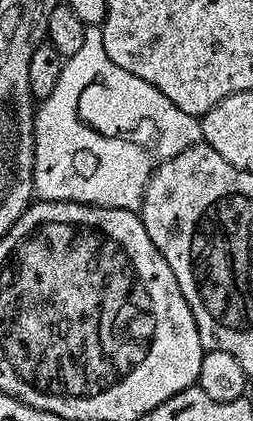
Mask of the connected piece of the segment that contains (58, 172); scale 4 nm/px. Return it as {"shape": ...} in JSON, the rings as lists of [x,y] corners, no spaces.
{"shape":[[[98,27],[87,28],[80,51],[76,51],[76,55],[65,58],[60,71],[60,80],[56,83],[56,87],[52,87],[52,95],[41,98],[40,104],[34,110],[34,131],[34,192],[41,200],[75,201],[81,205],[99,205],[109,209],[135,211],[142,208],[142,196],[151,173],[163,161],[180,155],[180,151],[202,141],[202,122],[199,118],[180,111],[180,107],[176,107],[176,103],[172,103],[172,99],[168,99],[168,95],[156,91],[156,87],[152,87],[152,83],[144,83],[144,79],[140,79],[140,75],[132,75],[132,71],[124,71],[120,67],[116,67],[116,63],[112,63],[112,59],[108,59],[108,55],[104,51],[102,30]]]}

